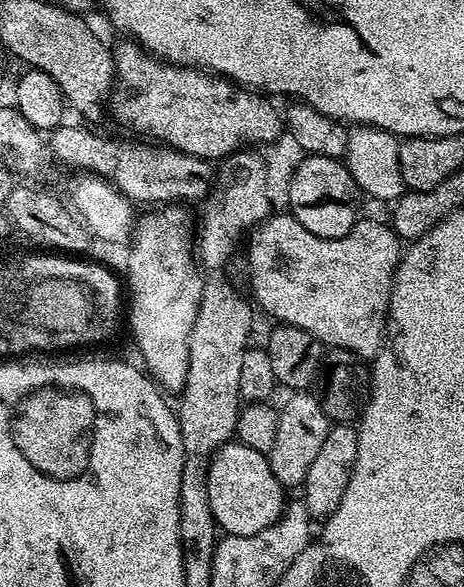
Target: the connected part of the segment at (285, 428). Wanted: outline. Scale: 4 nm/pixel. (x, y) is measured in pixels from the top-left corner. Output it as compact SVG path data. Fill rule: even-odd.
M292 393L287 396L284 407L279 408L278 434L274 447L267 453L270 469L274 469L274 477L285 489L303 488L306 473L310 473L310 465L318 457L322 445L326 442L326 433L330 426L329 412L323 402L312 393Z

